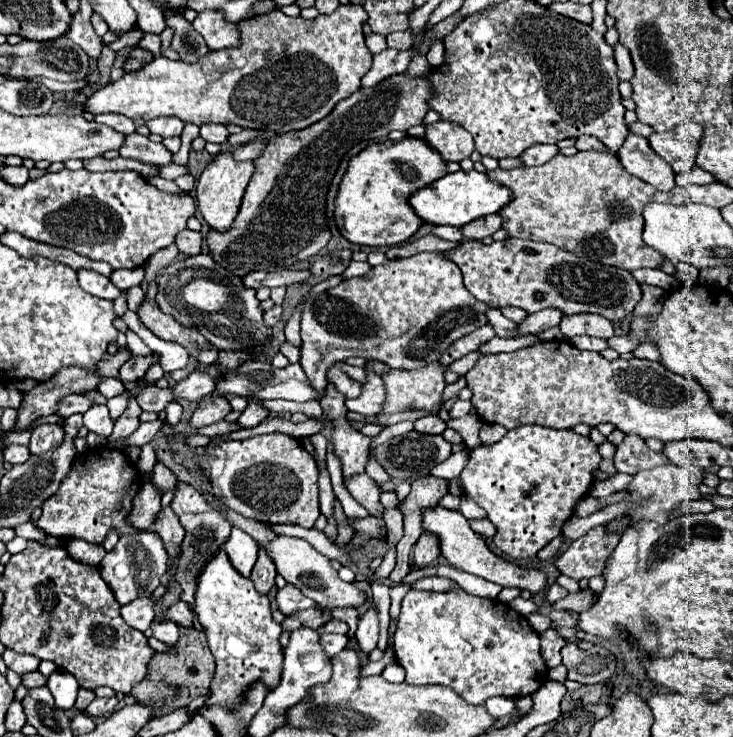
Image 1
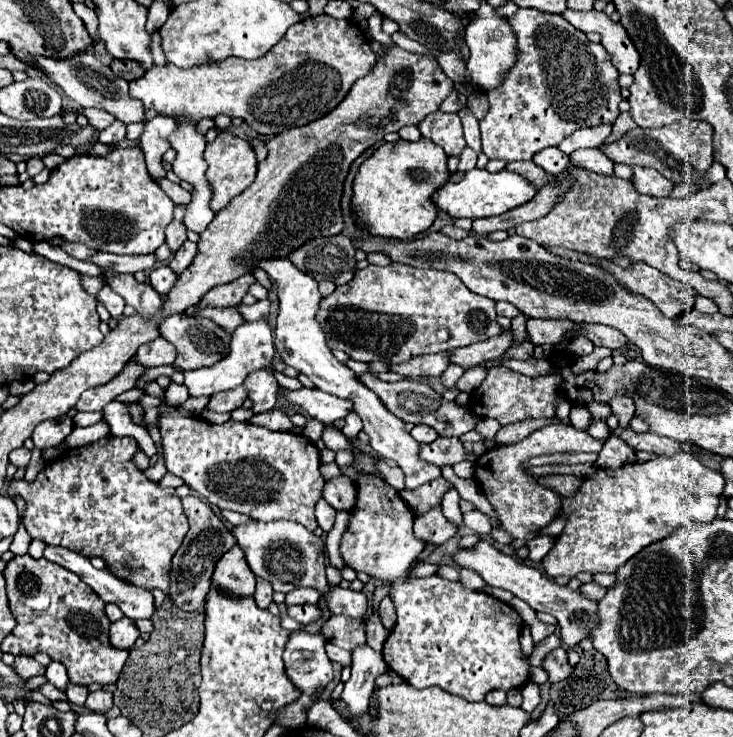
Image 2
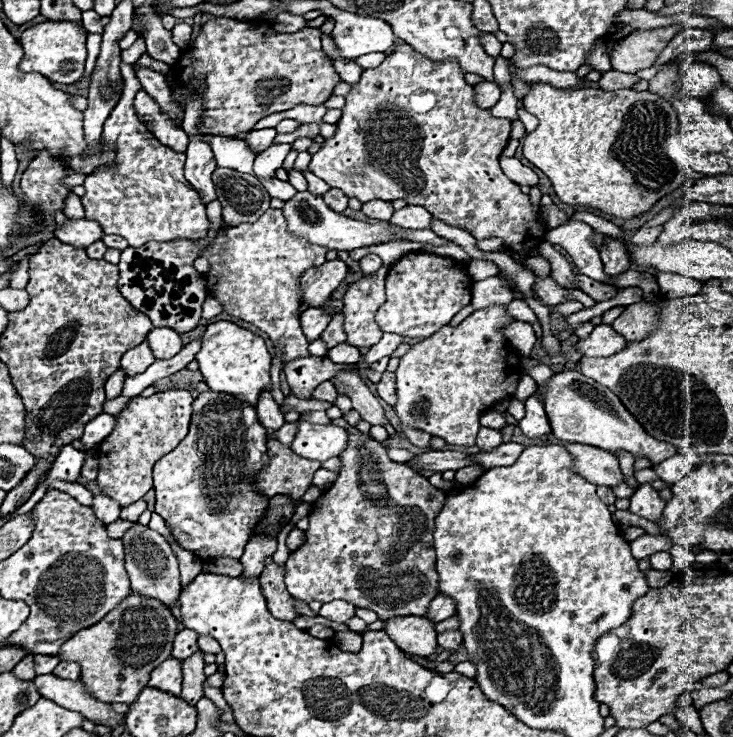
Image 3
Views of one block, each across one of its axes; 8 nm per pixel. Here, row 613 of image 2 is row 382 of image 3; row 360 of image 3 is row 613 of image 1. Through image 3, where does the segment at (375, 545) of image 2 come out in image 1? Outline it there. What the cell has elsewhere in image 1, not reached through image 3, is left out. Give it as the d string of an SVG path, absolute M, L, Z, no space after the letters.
M462 588L448 592L410 590L402 598L398 628L394 634L396 662L406 670L406 682L412 686L442 684L458 692L468 704L484 704L490 696L530 696L546 680L546 664L540 656L540 638L528 626L526 618L500 600L478 598L466 594Z

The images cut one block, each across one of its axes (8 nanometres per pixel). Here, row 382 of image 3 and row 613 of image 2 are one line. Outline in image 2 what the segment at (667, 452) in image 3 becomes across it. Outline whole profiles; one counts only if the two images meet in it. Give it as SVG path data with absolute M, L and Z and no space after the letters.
M480 540L472 550L460 550L454 556L456 564L460 566L468 566L472 570L476 570L486 584L502 588L512 592L514 596L522 598L524 602L528 602L536 612L548 612L552 614L558 622L560 622L560 638L568 648L576 648L584 638L590 638L592 630L600 624L598 618L598 602L586 598L582 592L578 590L570 590L568 586L560 586L554 580L546 578L544 574L540 574L534 566L526 566L516 562L514 558L502 554L500 550L496 550L494 546L490 546L486 540Z

